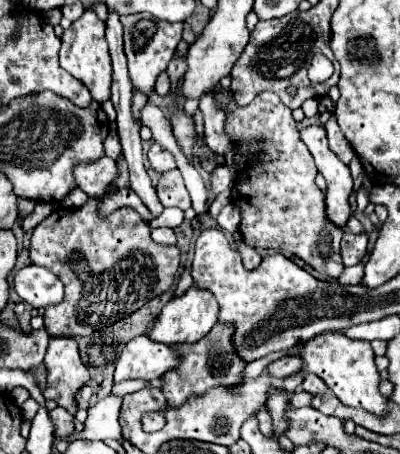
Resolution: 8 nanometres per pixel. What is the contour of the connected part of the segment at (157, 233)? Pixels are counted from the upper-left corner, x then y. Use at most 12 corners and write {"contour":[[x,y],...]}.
{"contour":[[170,227],[152,229],[152,239],[160,245],[176,245]]}

